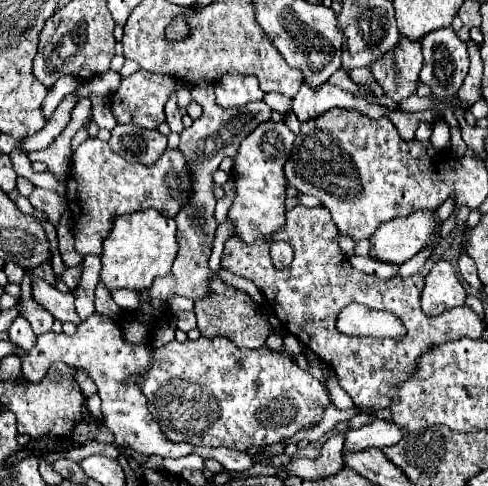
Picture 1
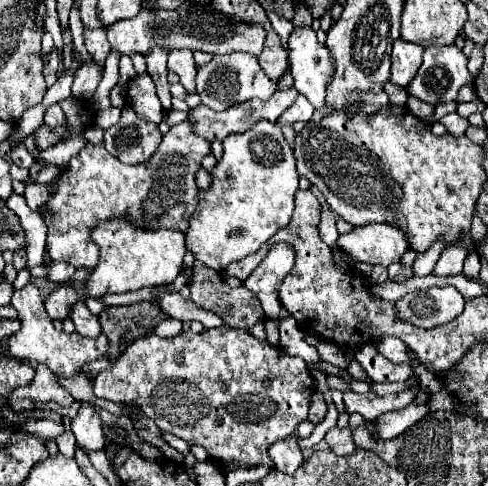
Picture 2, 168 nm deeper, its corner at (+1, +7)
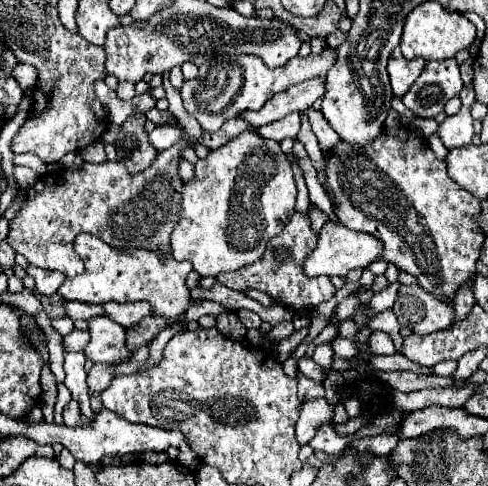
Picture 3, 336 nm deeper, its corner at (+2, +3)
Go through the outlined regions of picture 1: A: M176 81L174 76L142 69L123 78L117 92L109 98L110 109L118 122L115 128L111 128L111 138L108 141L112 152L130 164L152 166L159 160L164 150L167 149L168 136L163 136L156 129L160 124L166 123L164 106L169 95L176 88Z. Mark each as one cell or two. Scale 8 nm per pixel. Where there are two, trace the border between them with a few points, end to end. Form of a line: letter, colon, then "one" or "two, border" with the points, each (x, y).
A: two, border (118, 123), (135, 123), (142, 127), (155, 129)

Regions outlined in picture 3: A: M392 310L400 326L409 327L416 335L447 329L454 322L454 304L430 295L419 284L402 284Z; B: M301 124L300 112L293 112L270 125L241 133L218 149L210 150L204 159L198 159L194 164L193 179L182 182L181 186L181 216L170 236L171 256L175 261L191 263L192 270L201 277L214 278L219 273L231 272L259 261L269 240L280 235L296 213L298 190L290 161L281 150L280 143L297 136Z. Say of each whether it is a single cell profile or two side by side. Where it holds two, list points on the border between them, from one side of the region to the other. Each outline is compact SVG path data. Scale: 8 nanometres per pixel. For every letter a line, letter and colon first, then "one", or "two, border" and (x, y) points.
A: one
B: two, border (256, 129), (256, 132), (263, 138), (272, 139), (279, 143)

